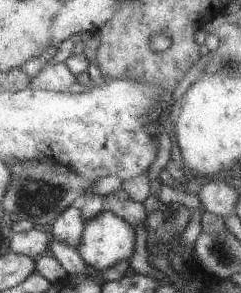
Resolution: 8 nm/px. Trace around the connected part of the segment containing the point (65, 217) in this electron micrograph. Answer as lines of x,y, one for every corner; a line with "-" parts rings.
68,206
60,212
60,215
48,225
47,232
51,239
61,241
75,248
80,241
83,219
79,209

